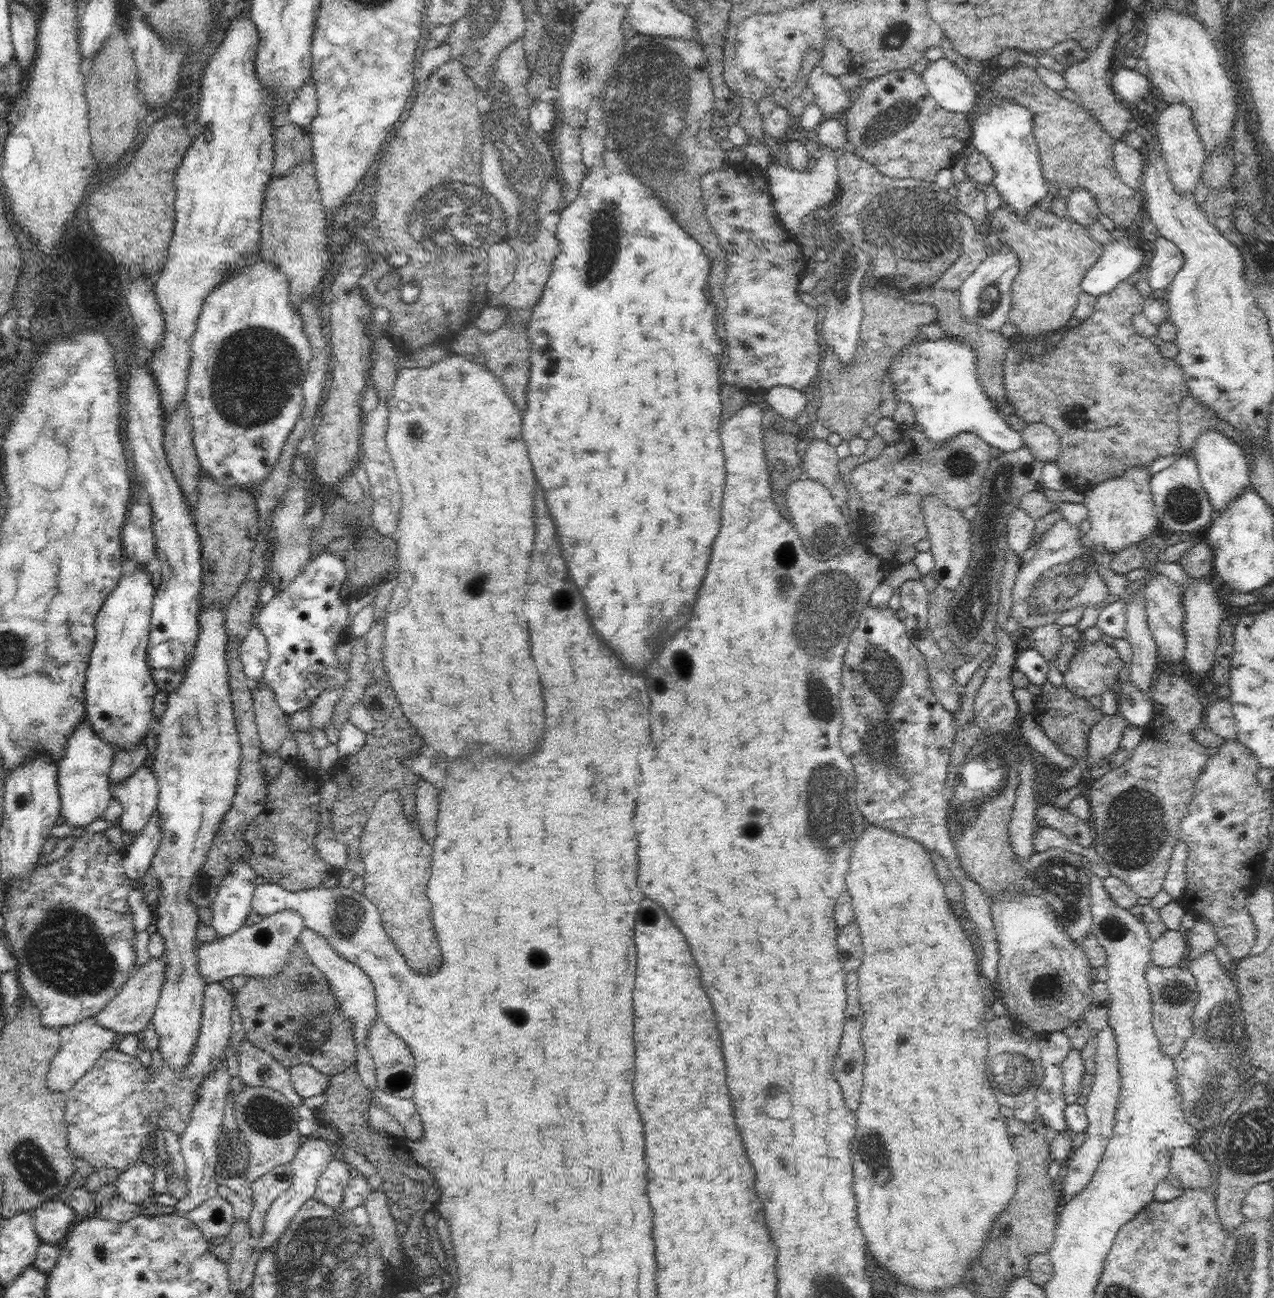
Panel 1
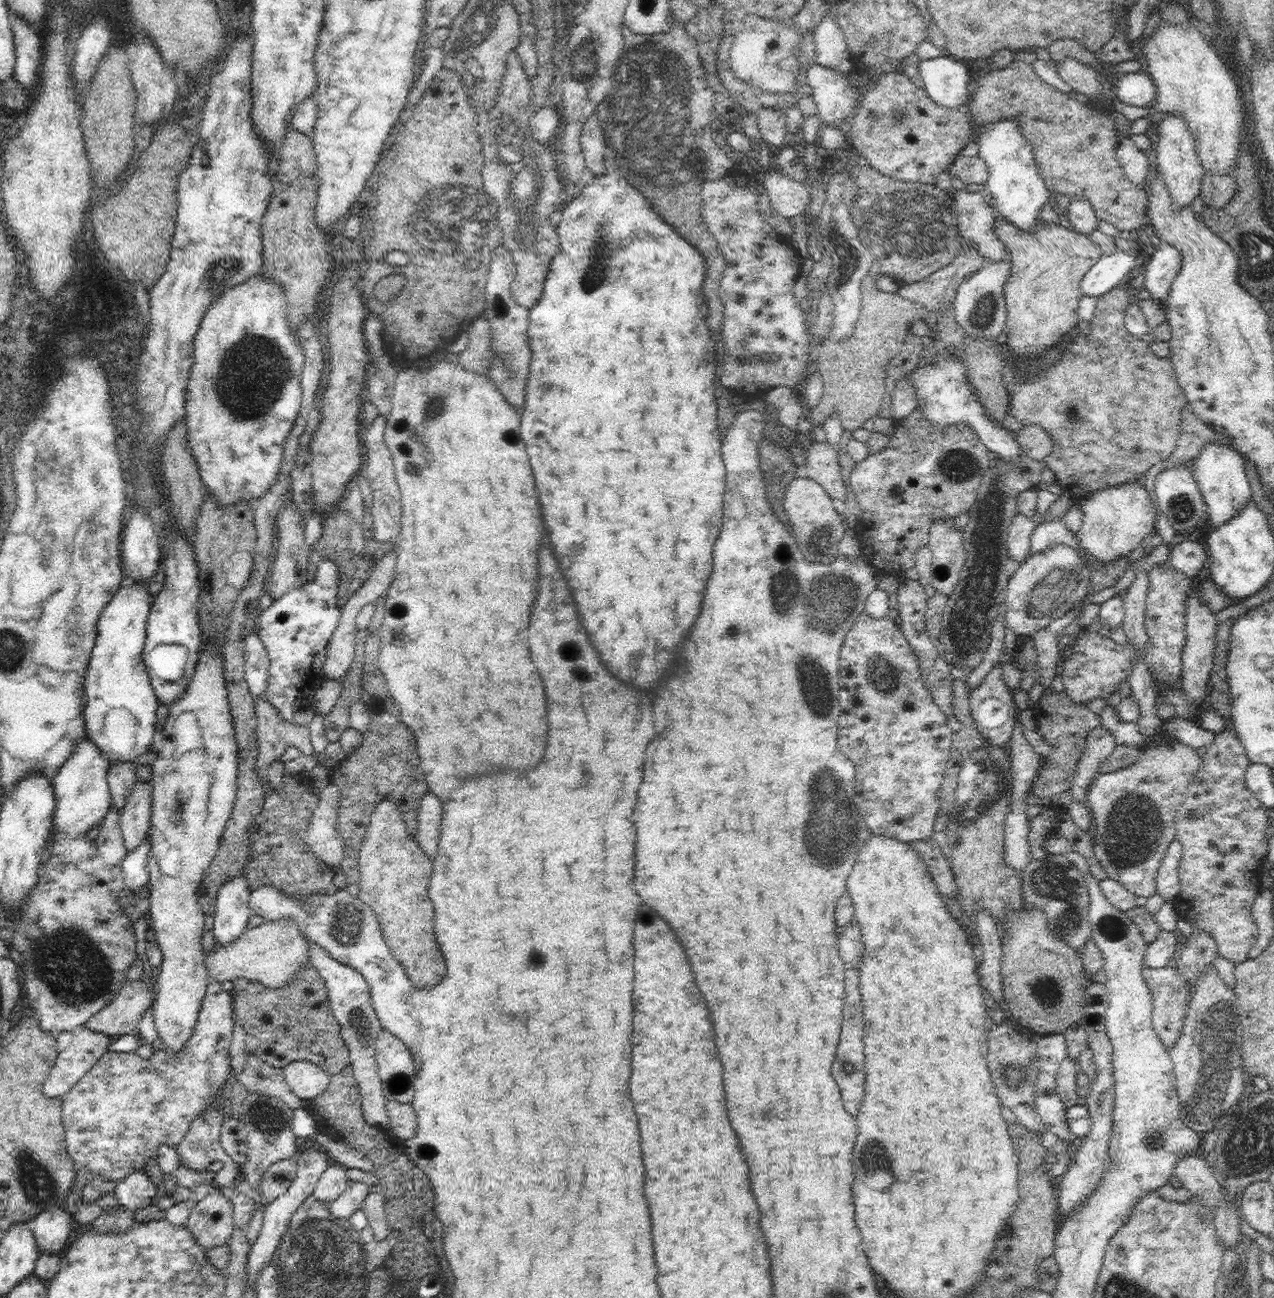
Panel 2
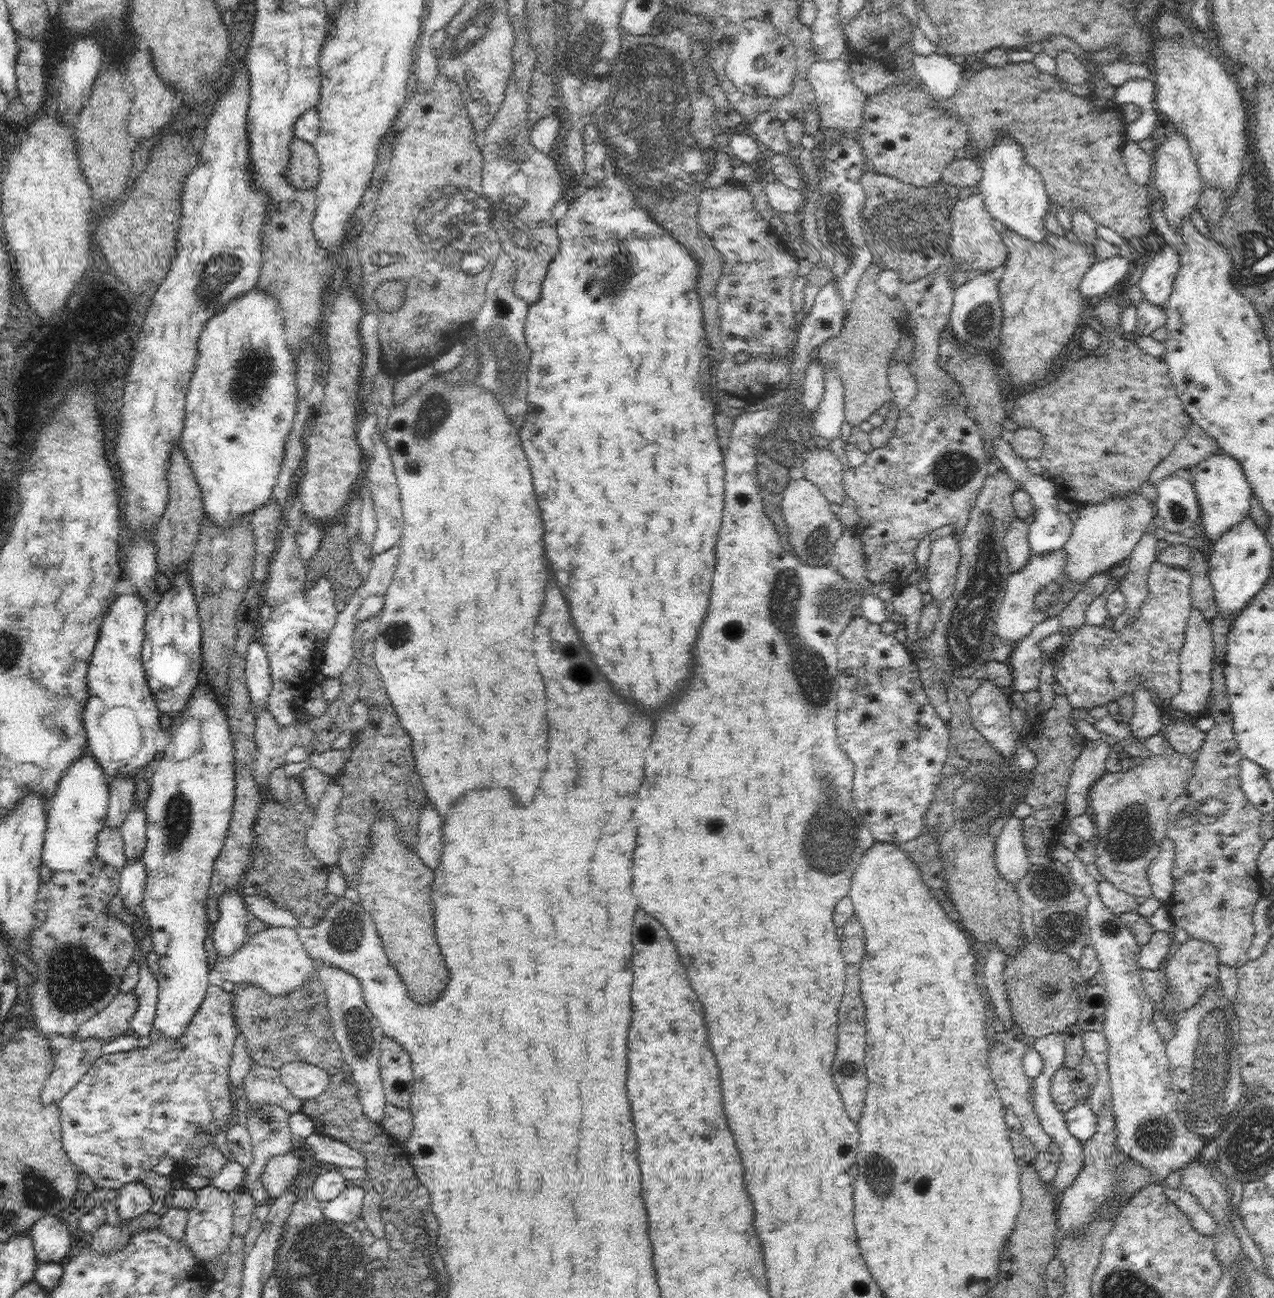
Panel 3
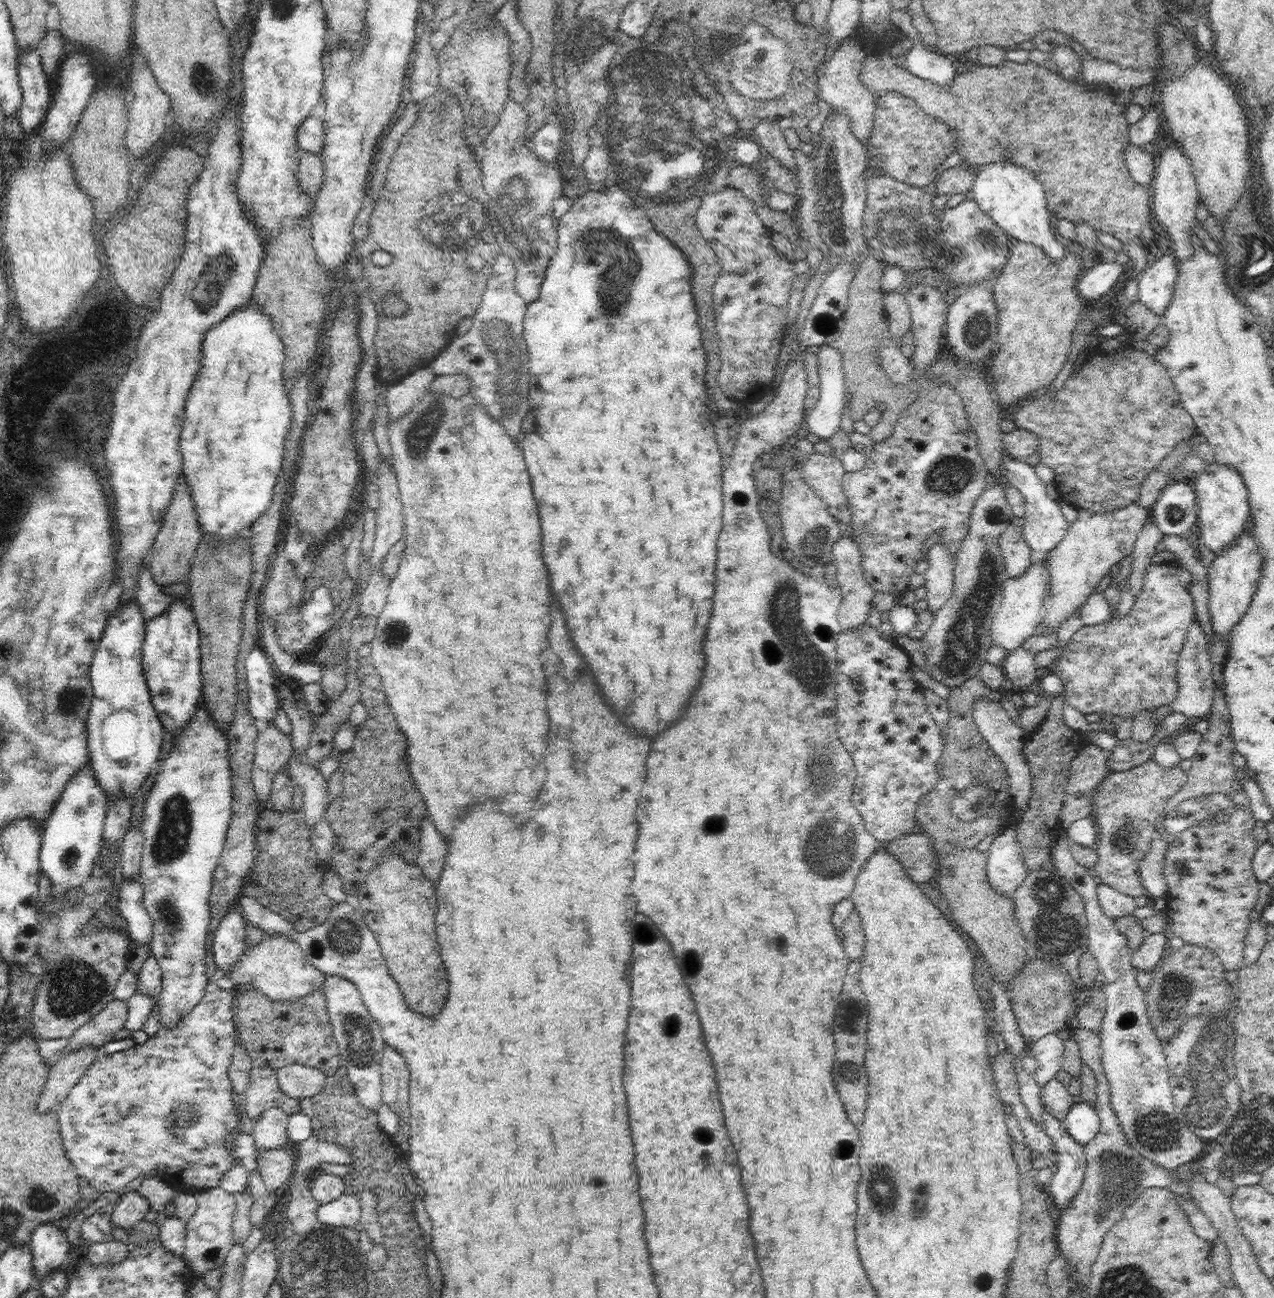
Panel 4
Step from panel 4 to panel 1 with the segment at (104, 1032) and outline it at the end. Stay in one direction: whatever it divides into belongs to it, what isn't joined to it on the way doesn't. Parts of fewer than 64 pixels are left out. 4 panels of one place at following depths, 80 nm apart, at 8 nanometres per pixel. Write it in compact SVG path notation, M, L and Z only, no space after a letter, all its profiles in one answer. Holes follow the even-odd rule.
M164 957L150 958L150 962L138 967L128 978L127 984L118 992L100 1012L95 1016L98 1025L114 1031L118 1038L128 1034L143 1036L144 1030L152 1027L153 1013L157 1008L157 1002L164 986L164 976L168 968L168 959Z

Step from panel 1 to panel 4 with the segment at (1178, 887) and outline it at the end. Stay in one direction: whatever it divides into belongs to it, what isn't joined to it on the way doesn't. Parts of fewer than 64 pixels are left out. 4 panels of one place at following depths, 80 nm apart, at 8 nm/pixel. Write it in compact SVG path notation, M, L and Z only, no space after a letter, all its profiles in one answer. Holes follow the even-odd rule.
M1156 833L1150 841L1148 852L1142 857L1138 865L1138 874L1149 900L1165 898L1167 895L1166 879L1163 873L1164 855L1167 842Z

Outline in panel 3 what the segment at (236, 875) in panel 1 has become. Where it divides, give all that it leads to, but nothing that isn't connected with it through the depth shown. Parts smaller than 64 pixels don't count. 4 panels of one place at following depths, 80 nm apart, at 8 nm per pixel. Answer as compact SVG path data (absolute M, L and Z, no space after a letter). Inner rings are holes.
M227 890L219 900L220 918L214 927L214 947L220 957L232 957L245 943L250 912L240 890Z

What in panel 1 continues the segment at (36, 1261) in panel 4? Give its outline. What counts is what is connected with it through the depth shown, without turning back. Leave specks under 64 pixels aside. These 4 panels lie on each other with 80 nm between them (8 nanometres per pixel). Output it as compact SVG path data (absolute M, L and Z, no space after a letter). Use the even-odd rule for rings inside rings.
M60 1197L47 1200L30 1213L40 1242L50 1245L61 1244L77 1221L74 1205L66 1205Z

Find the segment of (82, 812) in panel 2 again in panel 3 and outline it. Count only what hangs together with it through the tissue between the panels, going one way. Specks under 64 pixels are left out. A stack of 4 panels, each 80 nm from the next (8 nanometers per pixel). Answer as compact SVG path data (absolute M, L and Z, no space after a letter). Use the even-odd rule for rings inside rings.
M86 752L68 767L60 779L54 796L49 800L46 813L46 832L41 862L53 872L78 870L96 852L97 836L105 827L109 805L108 778L94 755Z

